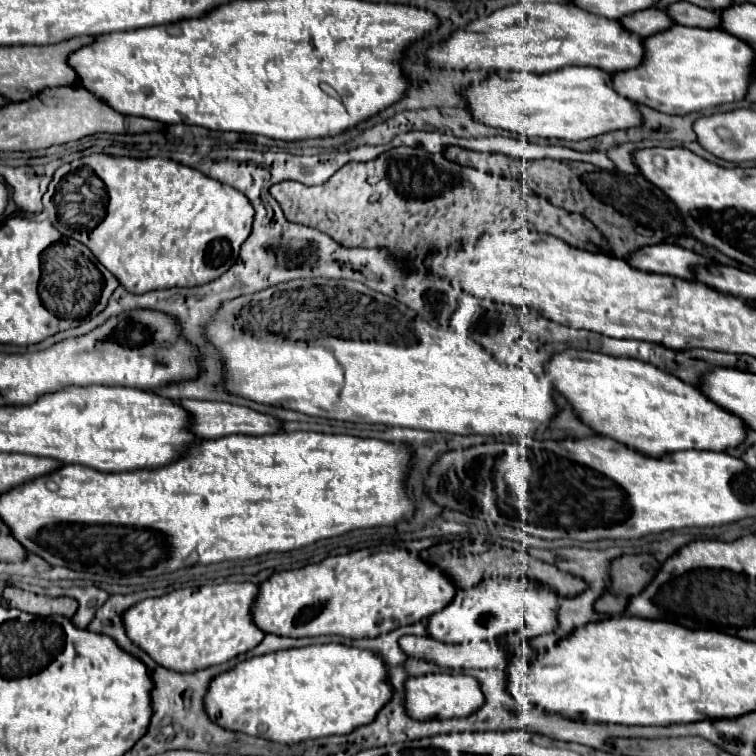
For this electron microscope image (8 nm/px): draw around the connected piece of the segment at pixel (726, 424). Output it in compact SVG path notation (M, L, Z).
M564 350L552 356L546 370L584 424L648 456L680 450L724 452L746 440L748 426L744 420L706 398L698 386L686 384L646 362L614 358L602 352Z

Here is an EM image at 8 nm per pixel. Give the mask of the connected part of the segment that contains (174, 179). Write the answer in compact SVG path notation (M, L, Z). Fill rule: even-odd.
M106 154L86 156L82 160L76 160L76 162L64 166L62 170L58 170L54 194L52 194L50 200L52 200L54 208L48 210L48 220L52 222L52 226L58 228L60 234L70 236L70 238L82 242L84 246L88 246L90 252L98 258L98 262L102 262L102 266L106 266L118 278L118 282L126 290L130 290L132 294L144 294L144 292L150 292L150 290L174 288L174 286L200 286L200 284L206 284L206 282L218 278L220 274L224 274L236 262L240 246L248 238L248 234L252 230L252 220L254 220L254 208L242 192L238 192L230 186L224 186L222 182L212 180L212 178L204 176L202 172L198 172L190 166L182 166L182 164L178 164L174 160L168 160L168 158L136 160L136 158L114 158L114 156L106 156ZM102 184L104 184L104 190L106 190L106 214L104 214L104 218L102 218Z

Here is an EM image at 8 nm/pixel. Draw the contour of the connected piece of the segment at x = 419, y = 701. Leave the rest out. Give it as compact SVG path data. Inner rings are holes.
M426 674L418 678L408 678L404 696L406 714L414 720L442 720L442 718L460 718L476 712L482 702L480 684L466 674Z

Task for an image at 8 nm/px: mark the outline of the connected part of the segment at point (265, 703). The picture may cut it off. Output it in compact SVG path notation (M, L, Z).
M316 644L306 648L280 650L264 656L256 656L240 662L234 670L228 670L210 680L204 710L208 718L234 732L248 736L260 736L264 740L294 744L310 738L322 738L332 734L348 734L354 728L374 720L376 712L390 700L392 688L386 682L386 666L380 656L342 644Z

